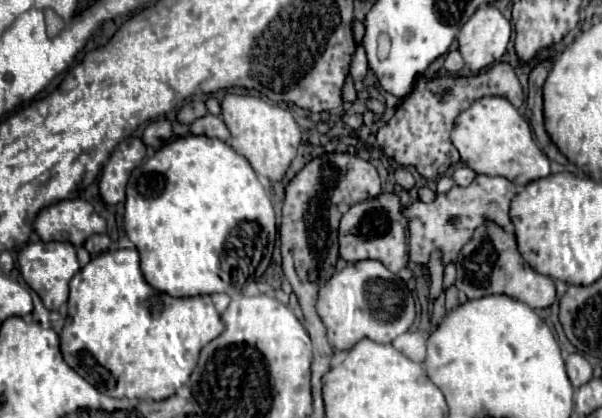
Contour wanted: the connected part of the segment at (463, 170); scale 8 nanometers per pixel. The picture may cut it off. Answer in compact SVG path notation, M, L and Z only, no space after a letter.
M458 166L458 168L454 170L454 174L452 174L452 178L454 178L454 182L456 182L458 186L470 184L470 182L474 180L474 176L476 176L476 172L470 170L468 166Z

